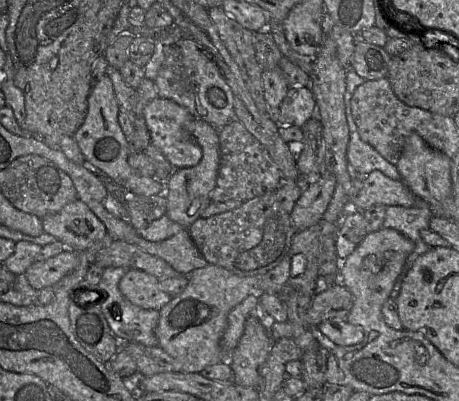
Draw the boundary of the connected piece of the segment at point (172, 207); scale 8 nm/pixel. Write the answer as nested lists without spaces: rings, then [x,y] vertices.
[[[193,118],[191,134],[202,149],[202,158],[195,166],[176,169],[164,184],[165,192],[162,194],[167,200],[166,215],[184,229],[188,229],[200,218],[211,203],[210,194],[216,186],[220,162],[218,131],[214,126],[204,120]]]

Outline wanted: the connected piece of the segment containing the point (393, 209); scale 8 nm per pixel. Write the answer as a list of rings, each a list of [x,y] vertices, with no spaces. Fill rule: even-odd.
[[[418,202],[418,204],[412,207],[403,207],[403,206],[387,206],[386,215],[383,223],[384,228],[394,229],[405,237],[410,239],[414,245],[415,249],[412,253],[415,253],[416,257],[427,252],[430,248],[420,237],[420,231],[422,229],[429,229],[429,222],[434,216],[434,213],[431,211],[428,204]]]

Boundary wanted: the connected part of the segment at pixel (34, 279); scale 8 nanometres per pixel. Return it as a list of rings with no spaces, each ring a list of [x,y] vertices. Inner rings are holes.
[[[65,249],[62,253],[46,260],[36,260],[24,275],[35,290],[53,287],[60,279],[69,274],[78,263],[77,251]]]

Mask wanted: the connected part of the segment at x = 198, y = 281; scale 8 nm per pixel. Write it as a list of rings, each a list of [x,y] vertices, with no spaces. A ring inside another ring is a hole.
[[[207,264],[186,276],[188,283],[184,291],[172,297],[159,310],[155,333],[158,346],[177,361],[180,371],[200,373],[207,366],[229,361],[229,354],[220,347],[228,314],[249,294],[258,292],[259,277],[238,276],[213,264]]]

